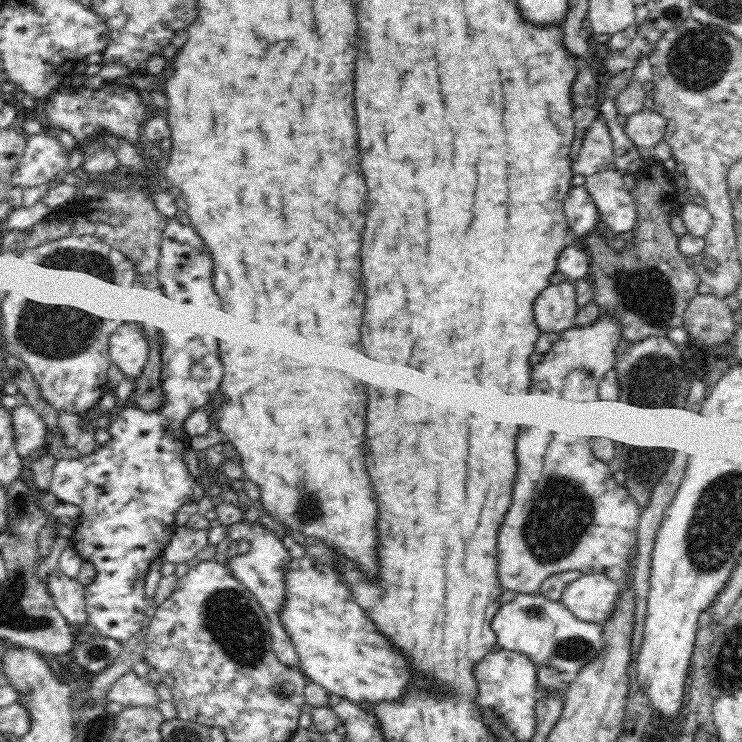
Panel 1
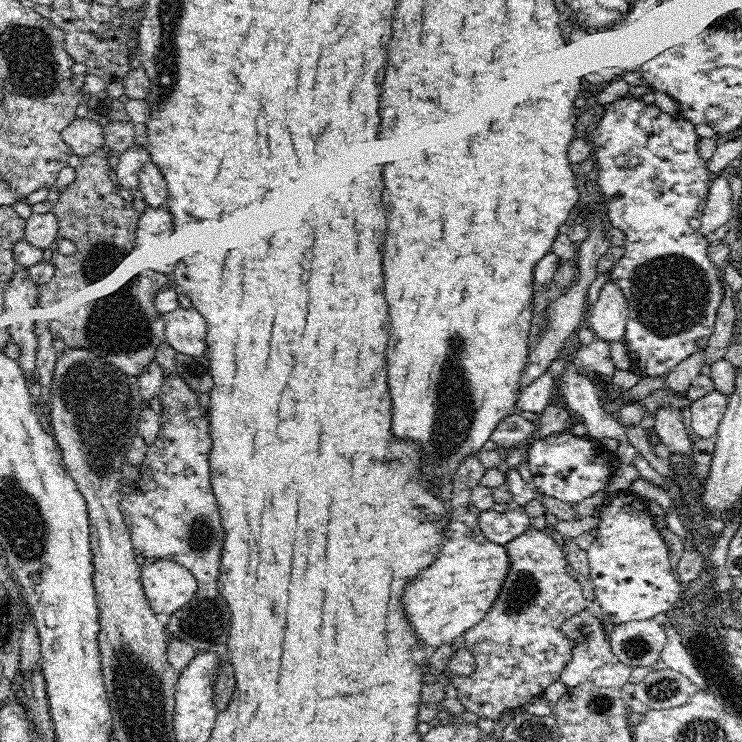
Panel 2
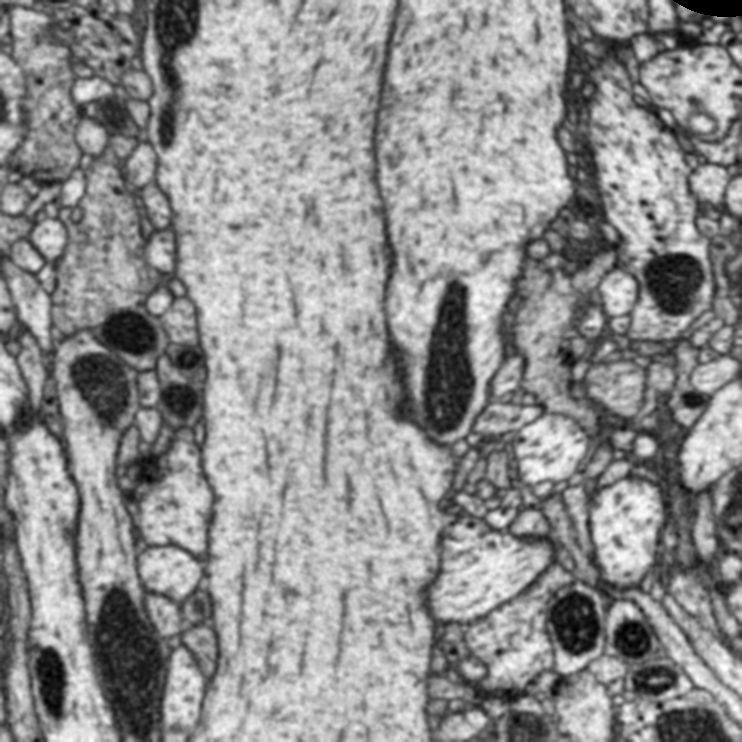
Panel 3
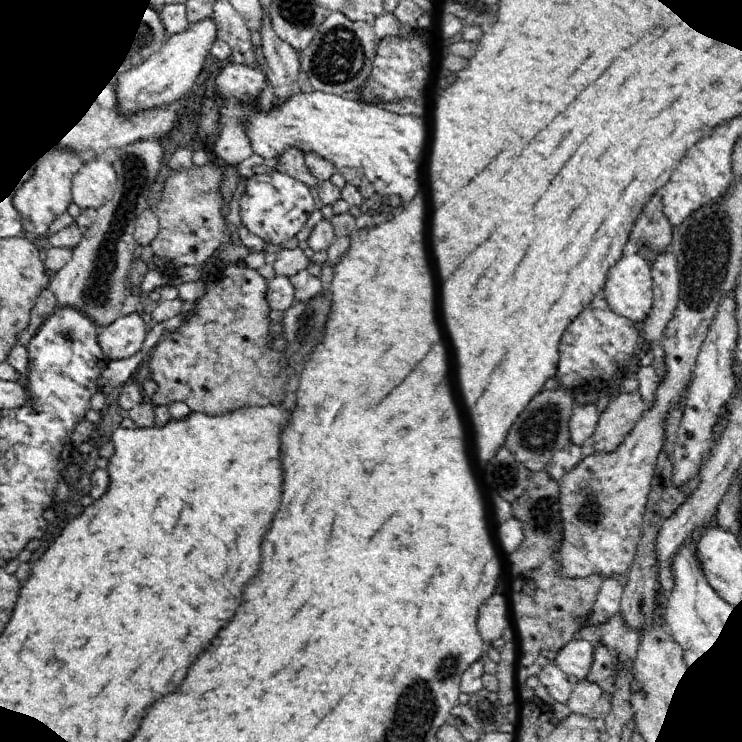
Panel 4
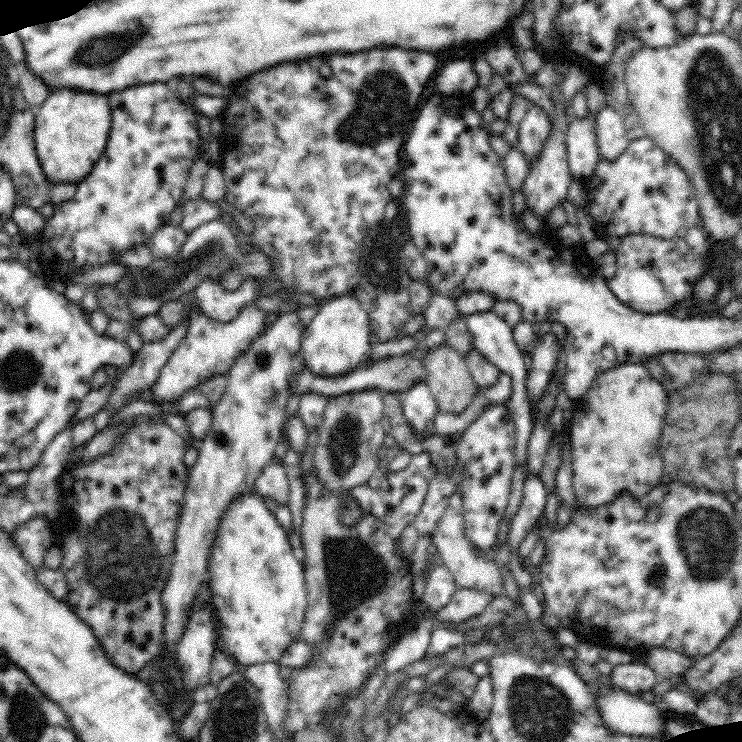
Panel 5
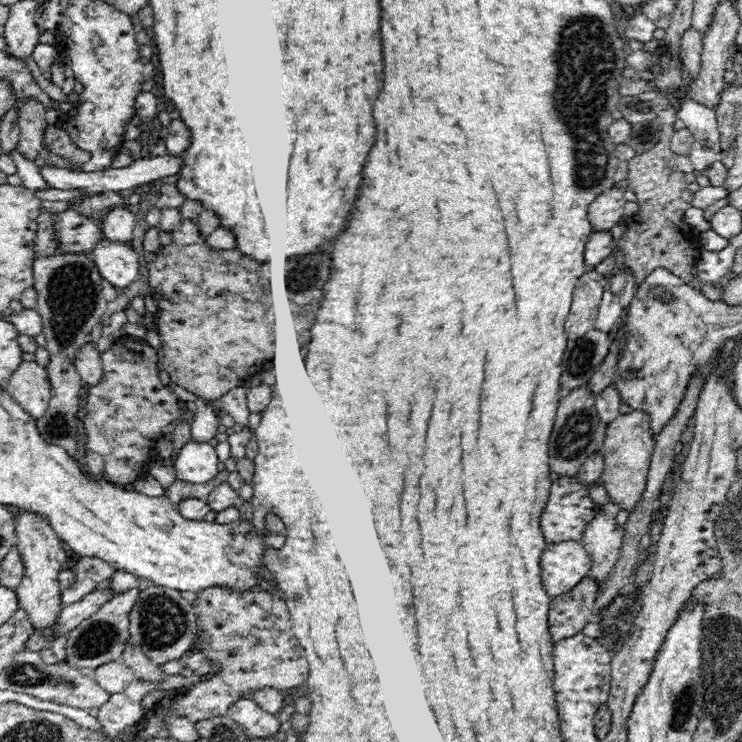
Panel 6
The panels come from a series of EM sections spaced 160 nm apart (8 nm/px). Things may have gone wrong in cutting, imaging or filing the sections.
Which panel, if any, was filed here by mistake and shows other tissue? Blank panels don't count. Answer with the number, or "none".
5

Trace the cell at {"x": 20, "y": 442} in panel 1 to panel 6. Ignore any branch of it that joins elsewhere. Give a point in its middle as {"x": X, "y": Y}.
{"x": 30, "y": 387}

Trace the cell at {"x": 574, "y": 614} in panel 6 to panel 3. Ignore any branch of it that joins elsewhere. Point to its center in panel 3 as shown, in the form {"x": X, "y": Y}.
{"x": 200, "y": 639}

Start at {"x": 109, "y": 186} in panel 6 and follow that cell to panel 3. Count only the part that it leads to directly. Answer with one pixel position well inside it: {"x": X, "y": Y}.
{"x": 708, "y": 183}

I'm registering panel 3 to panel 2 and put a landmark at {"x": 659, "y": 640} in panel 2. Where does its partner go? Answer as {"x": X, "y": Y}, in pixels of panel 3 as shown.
{"x": 652, "y": 631}

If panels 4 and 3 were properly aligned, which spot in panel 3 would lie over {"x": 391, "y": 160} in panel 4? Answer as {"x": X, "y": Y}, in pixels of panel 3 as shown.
{"x": 474, "y": 559}

